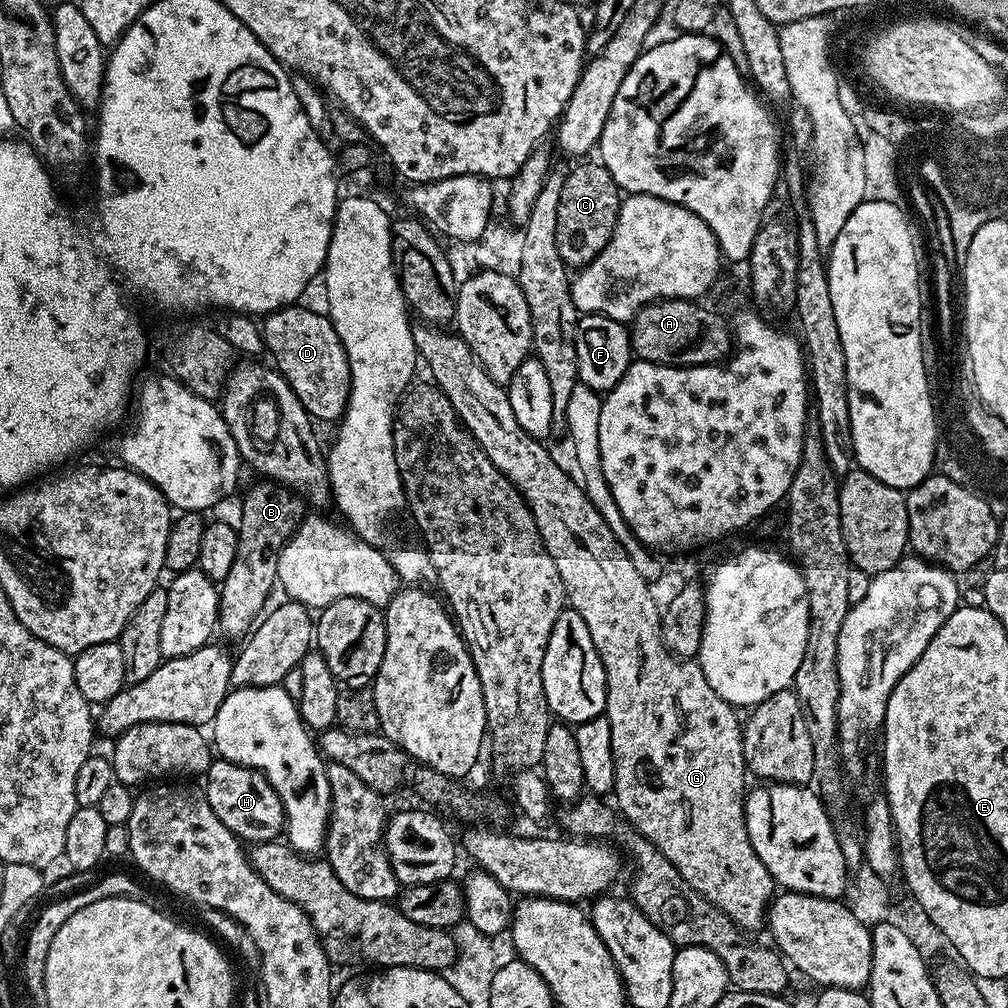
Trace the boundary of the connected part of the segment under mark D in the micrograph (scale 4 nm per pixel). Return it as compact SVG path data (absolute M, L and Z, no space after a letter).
M289 306L279 308L277 312L267 313L264 320L264 344L272 355L271 363L277 372L288 380L288 385L294 390L298 402L308 411L313 421L339 421L348 408L348 395L352 389L352 375L350 362L342 342L338 338L338 330L333 326L331 319L323 311L315 312L312 308Z

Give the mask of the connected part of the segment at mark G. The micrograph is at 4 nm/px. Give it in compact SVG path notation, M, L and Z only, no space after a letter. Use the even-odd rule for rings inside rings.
M416 322L412 324L412 337L416 343L419 359L423 363L424 360L428 363L428 368L432 371L433 376L431 376L431 379L443 390L446 398L450 398L460 423L476 439L478 446L486 454L486 458L490 458L490 462L494 462L498 471L520 491L521 498L528 503L534 522L538 526L538 534L542 538L550 558L554 558L554 566L558 566L558 574L562 574L562 586L567 603L578 614L582 614L582 622L586 622L586 630L590 630L590 638L594 638L594 646L598 650L598 658L602 662L606 674L606 690L608 691L606 715L610 722L614 774L616 775L614 785L616 800L614 799L614 804L619 815L631 824L637 832L641 832L674 865L678 874L682 874L682 878L688 883L688 887L693 888L695 892L702 893L710 902L714 902L714 906L718 906L718 910L726 913L738 927L745 930L763 929L766 924L768 906L774 899L778 885L772 879L770 870L766 870L766 866L762 866L762 858L758 858L758 854L754 854L754 846L750 846L750 838L746 830L746 818L744 817L744 798L746 795L746 787L744 788L744 776L746 777L744 734L741 717L736 717L737 709L733 705L727 704L714 690L714 686L710 686L710 682L706 682L706 674L702 674L696 660L680 660L669 652L668 647L664 644L664 635L660 633L662 608L661 605L656 605L656 600L652 597L651 590L648 589L649 581L636 569L630 554L626 554L626 550L622 550L622 542L618 542L618 538L614 538L614 530L610 530L610 526L606 526L606 518L602 518L602 514L598 514L594 502L590 502L590 498L584 493L583 487L575 479L572 481L564 473L563 466L540 445L543 443L537 437L526 434L526 430L522 430L522 426L518 426L518 418L514 418L514 409L510 407L510 398L505 385L494 382L494 378L490 378L490 374L486 374L486 370L470 350L470 346L466 346L464 339L455 331L436 327L435 324Z

